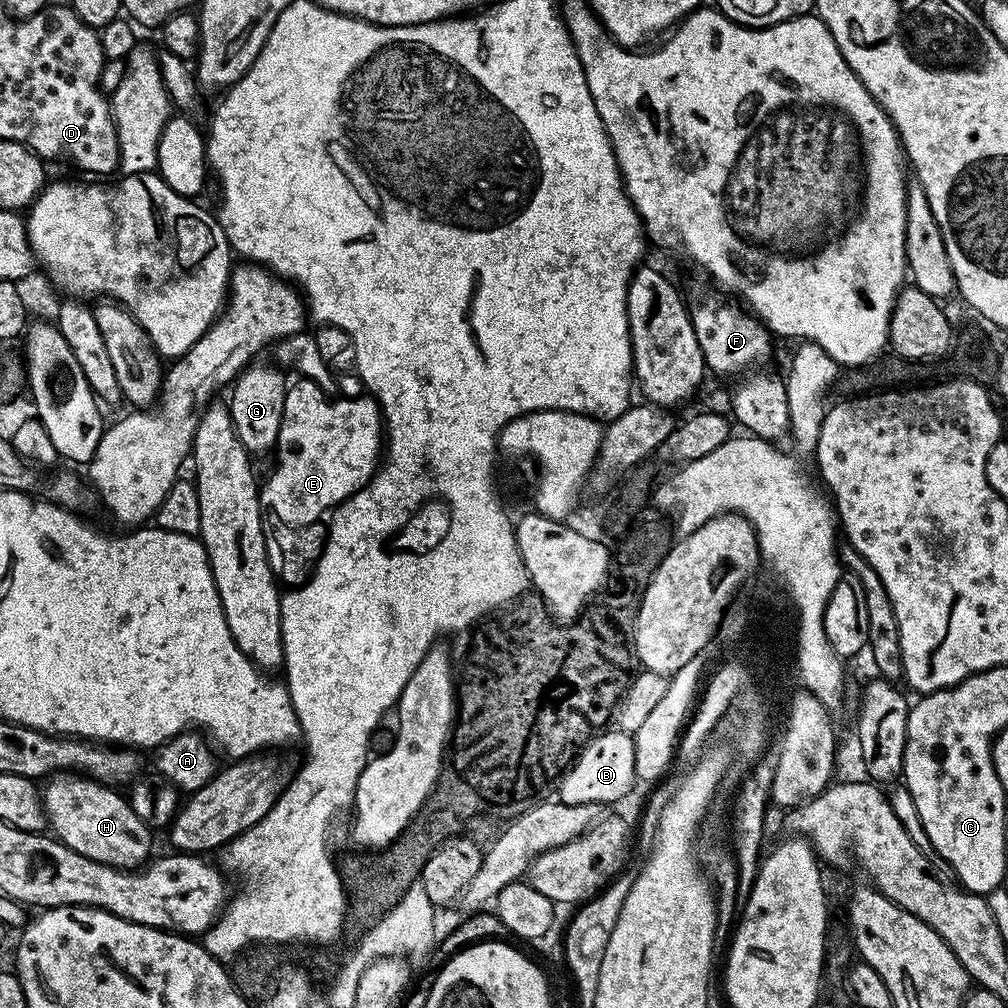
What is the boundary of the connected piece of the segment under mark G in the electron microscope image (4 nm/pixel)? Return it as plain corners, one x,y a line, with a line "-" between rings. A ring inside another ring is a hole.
260,362
253,363
236,377
230,388
230,391
232,391
232,400
229,399
227,401
228,413
232,416
234,430
242,442
242,446
250,454
257,454
256,452
271,453
276,447
276,439
282,426
282,414
286,411
287,404
284,403
290,400
290,380
287,380
279,372
279,370
281,371
279,367
276,368
263,368

